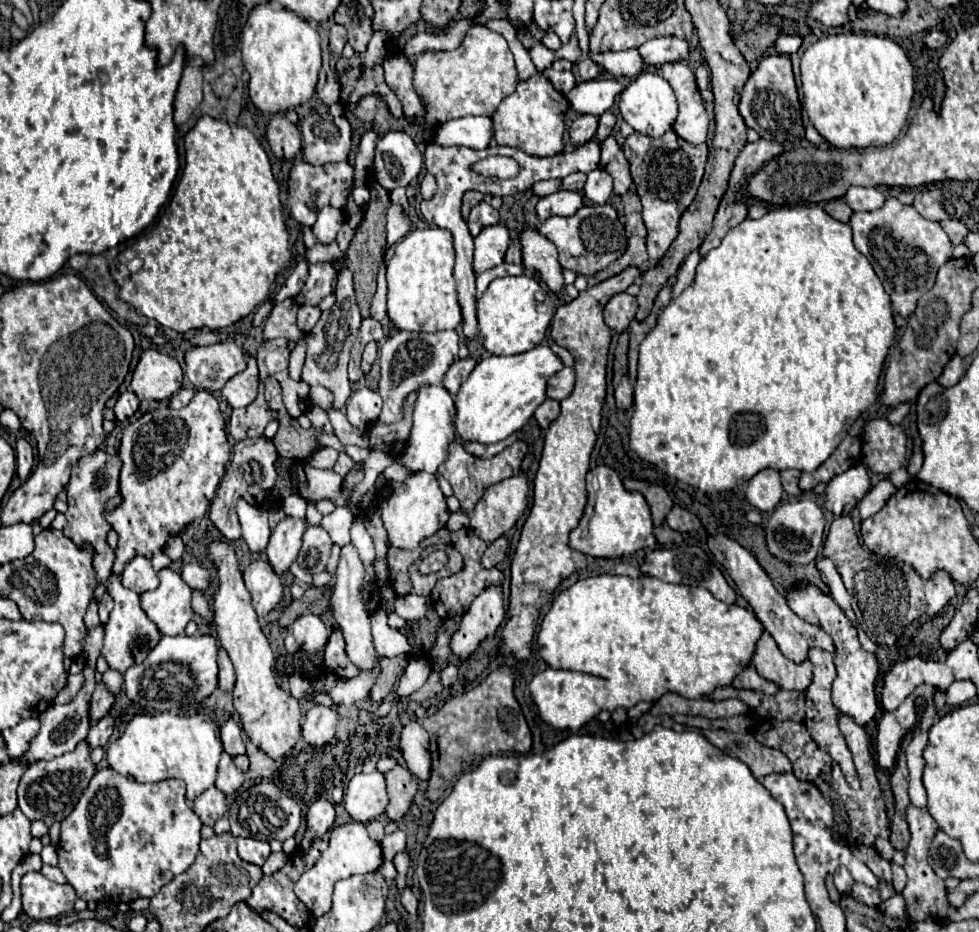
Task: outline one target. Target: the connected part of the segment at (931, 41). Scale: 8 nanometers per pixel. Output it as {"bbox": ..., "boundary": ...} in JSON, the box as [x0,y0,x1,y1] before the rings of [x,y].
{"bbox":[925,30,947,48],"boundary":[[[931,30],[931,32],[927,32],[927,36],[925,36],[925,46],[927,48],[941,48],[943,44],[947,42],[947,36],[943,34],[943,32],[939,32],[939,30]]]}

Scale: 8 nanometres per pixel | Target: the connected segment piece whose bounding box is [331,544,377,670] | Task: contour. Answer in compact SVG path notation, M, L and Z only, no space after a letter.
M345 544L341 548L341 558L337 564L337 572L335 572L335 588L333 588L333 596L331 596L331 608L333 608L333 616L339 624L339 628L343 630L345 642L347 642L347 656L351 658L353 664L357 664L363 670L371 670L377 662L375 656L375 648L373 648L373 638L371 638L371 622L369 622L369 614L363 606L363 598L361 598L361 584L363 584L363 576L365 576L365 568L359 560L357 548L353 544Z

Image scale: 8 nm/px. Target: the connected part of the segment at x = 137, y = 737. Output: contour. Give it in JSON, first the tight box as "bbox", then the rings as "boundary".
{"bbox":[107,714,223,804],"boundary":[[[139,714],[127,724],[123,736],[109,744],[107,762],[115,772],[137,782],[161,782],[167,778],[179,778],[187,786],[185,798],[191,804],[213,786],[221,752],[223,746],[219,738],[219,726],[207,714]]]}

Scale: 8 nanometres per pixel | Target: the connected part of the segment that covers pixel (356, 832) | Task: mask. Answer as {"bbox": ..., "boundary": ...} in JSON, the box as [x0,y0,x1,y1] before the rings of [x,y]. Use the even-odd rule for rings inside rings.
{"bbox":[295,822,383,916],"boundary":[[[349,822],[335,826],[329,836],[329,848],[321,854],[321,860],[309,868],[295,884],[297,898],[313,912],[313,916],[323,916],[331,910],[331,894],[337,880],[353,876],[353,874],[369,874],[379,870],[383,864],[381,844],[367,836],[367,828],[361,822]]]}

